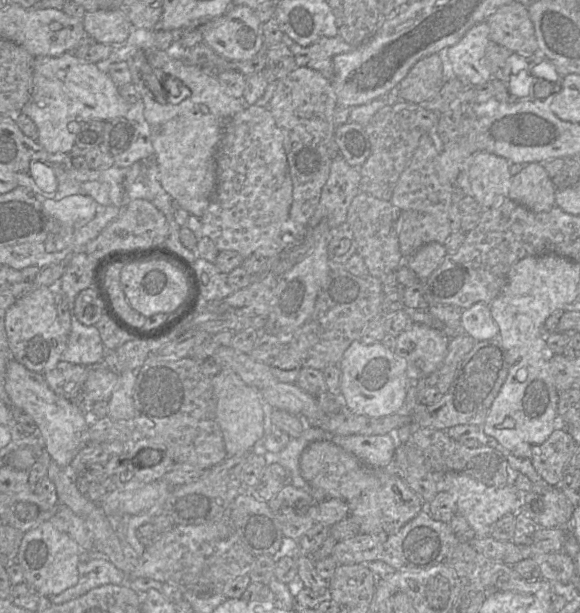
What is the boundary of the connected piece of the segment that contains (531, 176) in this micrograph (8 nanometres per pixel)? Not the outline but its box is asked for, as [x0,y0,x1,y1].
[507,163,556,213]

